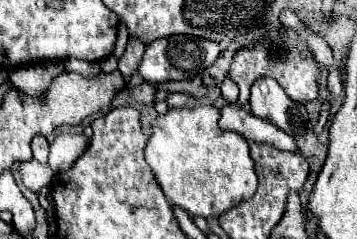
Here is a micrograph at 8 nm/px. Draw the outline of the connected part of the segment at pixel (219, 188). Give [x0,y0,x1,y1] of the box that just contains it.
[145,106,257,218]

